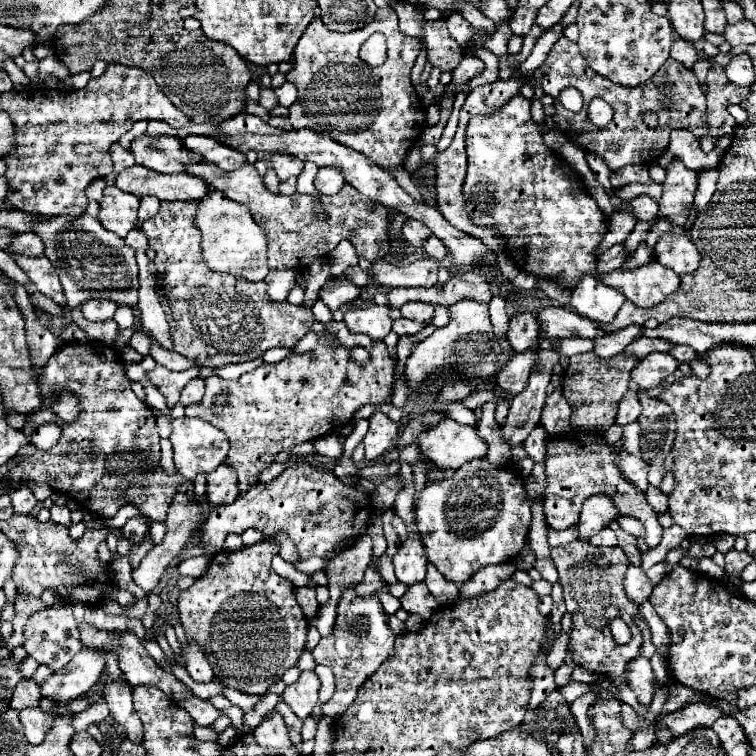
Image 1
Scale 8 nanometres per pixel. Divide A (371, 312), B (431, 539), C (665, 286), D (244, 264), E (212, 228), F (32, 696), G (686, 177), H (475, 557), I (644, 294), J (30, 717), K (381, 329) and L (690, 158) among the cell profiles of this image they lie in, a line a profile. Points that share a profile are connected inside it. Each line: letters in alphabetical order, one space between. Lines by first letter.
A K
B H
C I
D E
F
G
J
L

